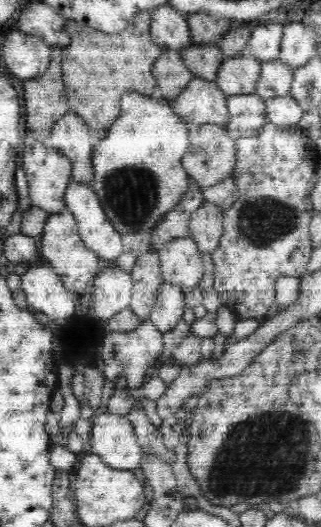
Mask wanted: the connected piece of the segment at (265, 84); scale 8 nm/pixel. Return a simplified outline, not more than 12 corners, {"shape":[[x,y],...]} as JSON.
{"shape":[[261,63],[255,94],[262,100],[291,93],[294,69]]}

